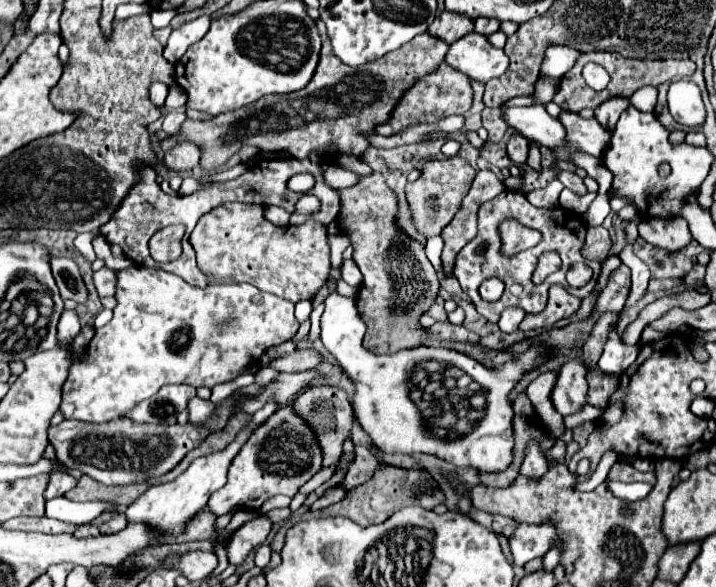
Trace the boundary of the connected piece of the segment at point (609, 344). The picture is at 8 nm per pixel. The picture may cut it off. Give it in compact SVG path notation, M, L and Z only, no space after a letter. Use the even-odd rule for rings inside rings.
M616 324L610 326L608 332L608 340L604 344L602 356L598 360L598 368L602 372L610 372L610 374L622 374L638 356L638 350L632 346L624 346Z

